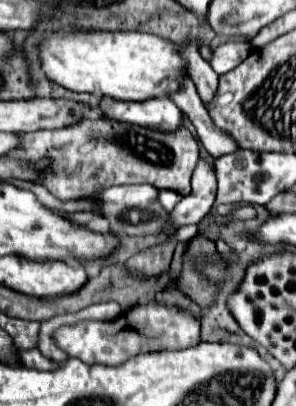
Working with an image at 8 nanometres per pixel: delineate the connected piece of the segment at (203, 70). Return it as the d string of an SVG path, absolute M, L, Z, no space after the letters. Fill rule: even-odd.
M187 44L179 48L183 58L189 62L189 76L197 86L197 92L203 100L203 104L209 104L217 92L217 74L213 68L201 58L199 48L195 44Z

